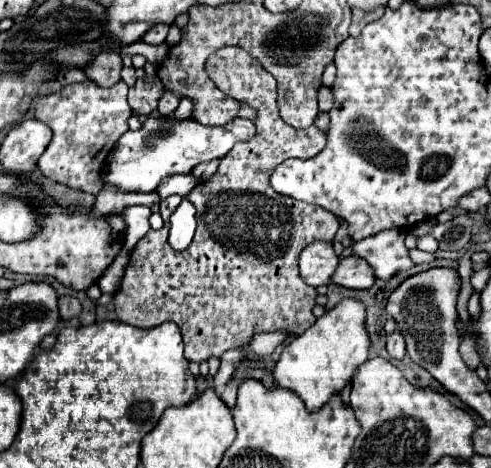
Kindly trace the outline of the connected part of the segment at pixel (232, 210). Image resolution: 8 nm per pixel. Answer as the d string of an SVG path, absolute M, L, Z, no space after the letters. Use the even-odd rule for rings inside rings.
M231 46L221 48L209 56L205 70L219 90L239 100L241 104L251 106L257 112L255 134L245 142L237 142L237 146L233 146L229 154L221 158L217 172L209 180L199 182L185 196L197 210L197 232L191 246L183 252L173 250L167 242L169 216L175 212L181 198L169 196L161 200L161 216L165 220L165 226L161 230L149 230L137 242L135 250L129 256L129 264L125 268L121 286L113 298L119 320L135 328L147 330L163 322L175 322L183 334L185 358L197 364L207 362L211 356L221 358L225 350L243 348L245 342L249 342L255 332L287 328L293 336L299 336L309 326L313 326L317 318L313 316L311 308L315 306L317 292L313 286L307 286L301 280L297 260L305 246L309 246L315 240L331 242L335 232L339 230L339 220L333 212L321 206L293 200L289 196L281 196L269 186L269 176L281 162L285 162L287 158L317 156L327 144L327 134L321 132L317 126L297 130L281 120L277 108L275 78L269 72L265 72L259 66L259 62L245 50Z

